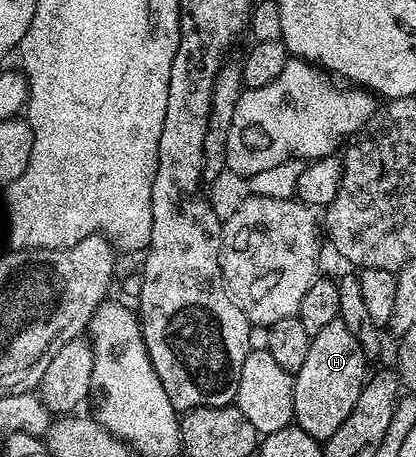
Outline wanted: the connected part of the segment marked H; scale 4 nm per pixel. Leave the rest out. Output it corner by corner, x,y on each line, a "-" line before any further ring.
339,319
330,321
326,329
312,336
312,344
306,353
306,362
302,369
294,372
292,388
294,389
295,426
306,429
310,437
321,441
334,437
338,425
350,417
350,409
358,405
358,397
366,382
364,375
366,356
355,333

